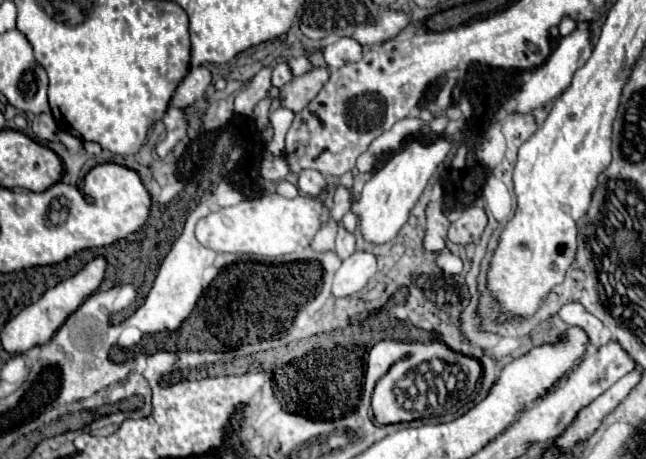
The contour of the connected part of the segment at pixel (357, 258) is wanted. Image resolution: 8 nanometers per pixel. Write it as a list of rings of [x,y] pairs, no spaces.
[[[356,250],[338,268],[334,286],[332,286],[332,294],[336,298],[356,294],[358,290],[362,290],[368,284],[374,272],[376,272],[376,256],[370,250]]]

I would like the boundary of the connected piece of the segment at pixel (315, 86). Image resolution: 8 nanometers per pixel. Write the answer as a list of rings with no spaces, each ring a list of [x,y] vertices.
[[[314,68],[302,76],[296,76],[282,86],[280,104],[292,112],[300,112],[320,92],[320,88],[326,82],[328,82],[326,68]]]

